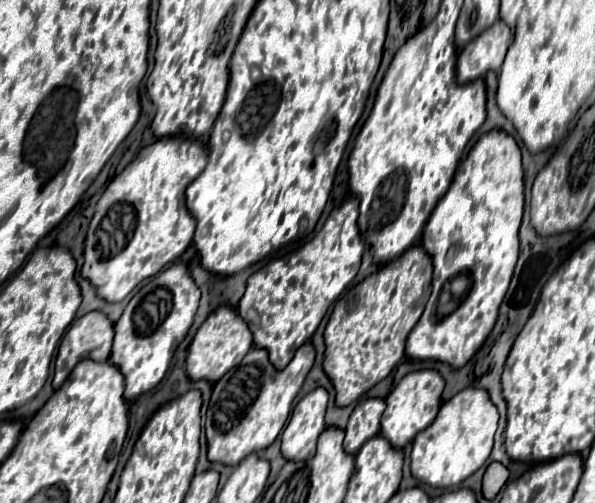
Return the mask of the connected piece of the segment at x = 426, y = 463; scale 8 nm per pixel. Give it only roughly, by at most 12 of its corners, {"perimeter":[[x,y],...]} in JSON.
{"perimeter":[[465,387],[413,439],[413,477],[459,485],[487,461],[497,407]]}

